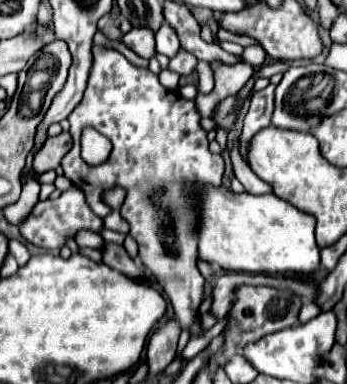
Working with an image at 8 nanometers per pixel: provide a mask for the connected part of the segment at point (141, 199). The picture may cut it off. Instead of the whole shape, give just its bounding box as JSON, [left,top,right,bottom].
[61,47,225,337]

